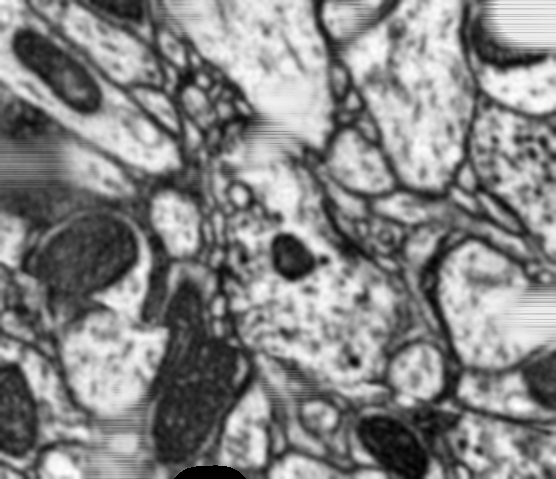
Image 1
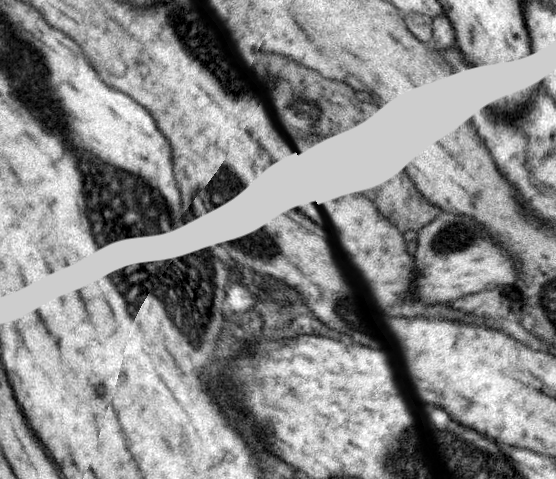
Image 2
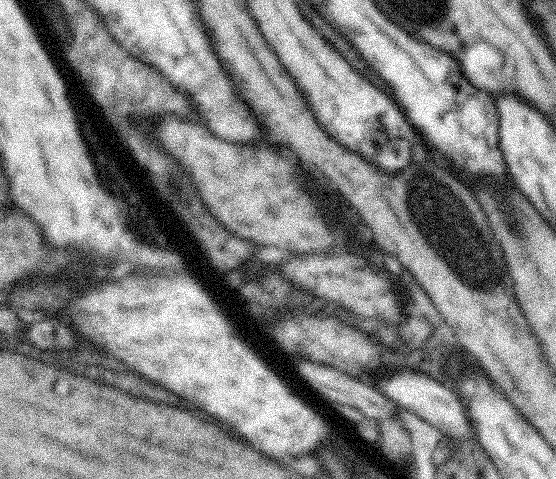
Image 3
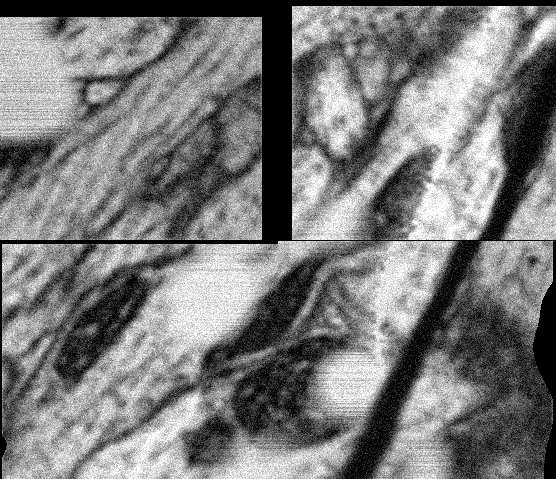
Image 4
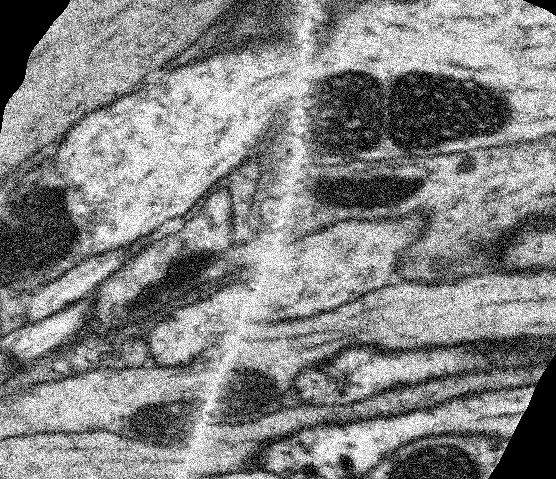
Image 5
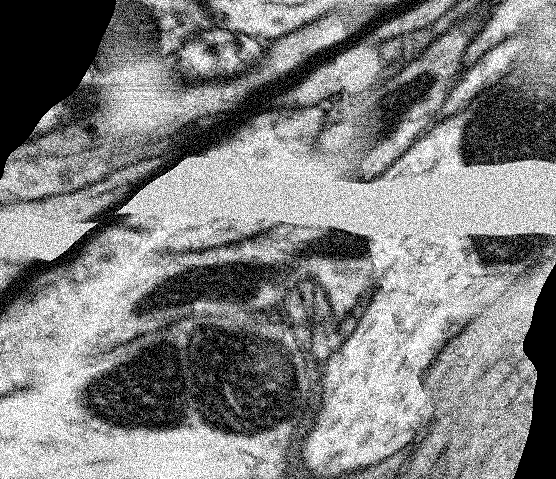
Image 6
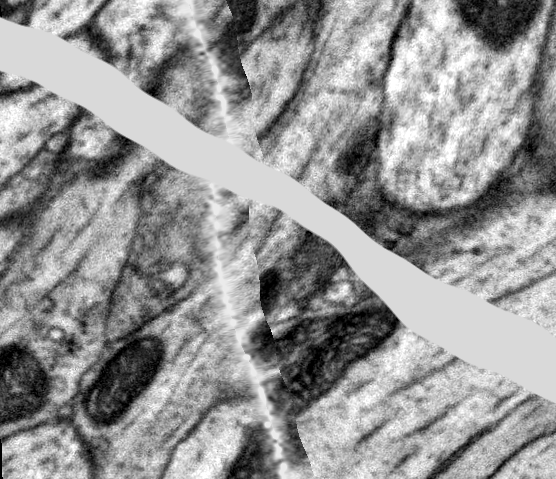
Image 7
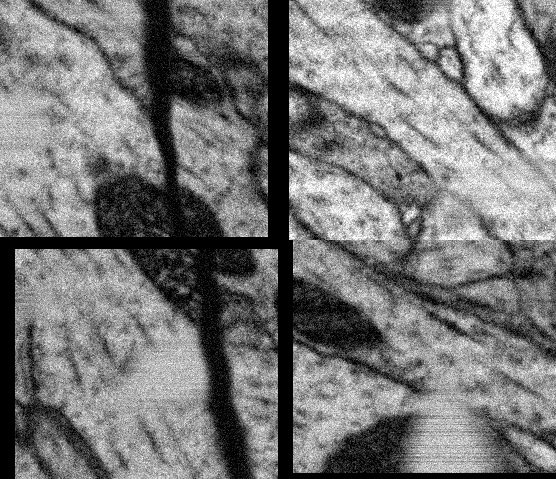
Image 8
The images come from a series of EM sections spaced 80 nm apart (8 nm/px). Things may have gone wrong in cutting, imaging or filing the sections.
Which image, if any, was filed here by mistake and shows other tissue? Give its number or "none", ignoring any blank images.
1

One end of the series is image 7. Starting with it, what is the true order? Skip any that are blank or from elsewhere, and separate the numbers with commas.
7, 2, 8, 4, 6, 5, 3

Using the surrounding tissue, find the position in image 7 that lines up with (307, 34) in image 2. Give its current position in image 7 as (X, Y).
(91, 273)

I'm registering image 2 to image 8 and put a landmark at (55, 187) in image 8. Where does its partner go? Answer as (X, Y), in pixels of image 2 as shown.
(52, 180)

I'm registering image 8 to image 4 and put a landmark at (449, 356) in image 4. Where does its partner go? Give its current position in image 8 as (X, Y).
(188, 446)

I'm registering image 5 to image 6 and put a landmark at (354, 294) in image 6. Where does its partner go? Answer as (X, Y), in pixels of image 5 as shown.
(205, 212)

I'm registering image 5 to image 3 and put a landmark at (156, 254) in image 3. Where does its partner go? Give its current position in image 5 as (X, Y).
(320, 83)

